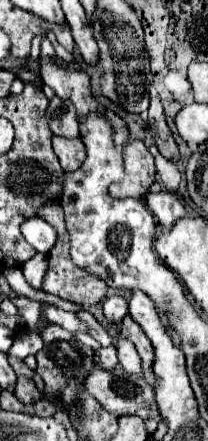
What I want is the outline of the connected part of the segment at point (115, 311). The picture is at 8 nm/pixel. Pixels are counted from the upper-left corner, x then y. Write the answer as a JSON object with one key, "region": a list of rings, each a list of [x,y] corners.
{"region":[[[118,295],[106,297],[106,301],[104,301],[104,317],[106,317],[106,321],[110,325],[120,323],[126,315],[128,315],[128,303],[126,303],[124,297],[118,297]]]}

